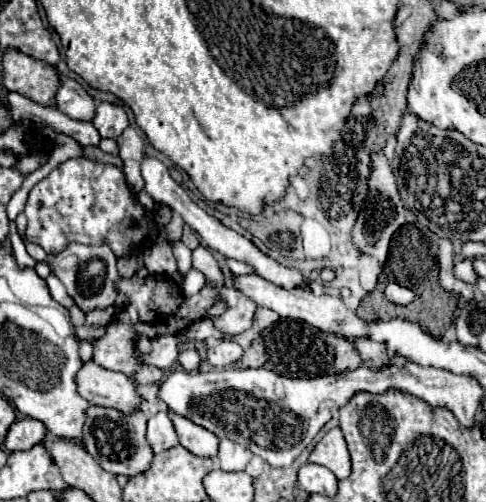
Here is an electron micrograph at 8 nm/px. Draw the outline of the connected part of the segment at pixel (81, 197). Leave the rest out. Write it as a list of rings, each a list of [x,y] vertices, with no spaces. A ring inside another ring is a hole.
[[[85,157],[69,159],[61,163],[57,169],[53,169],[45,179],[41,179],[29,193],[29,199],[25,203],[25,217],[27,217],[27,229],[25,239],[29,243],[37,243],[45,249],[45,253],[59,253],[65,249],[67,243],[87,243],[87,245],[101,245],[107,243],[117,257],[125,255],[133,247],[143,247],[149,243],[149,217],[145,213],[145,207],[135,199],[131,187],[127,185],[127,179],[123,171],[119,171],[113,165],[89,161]]]

